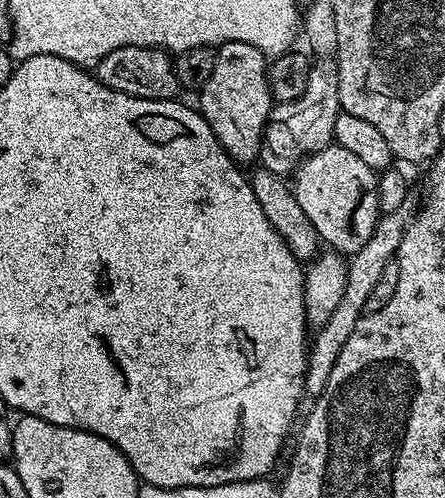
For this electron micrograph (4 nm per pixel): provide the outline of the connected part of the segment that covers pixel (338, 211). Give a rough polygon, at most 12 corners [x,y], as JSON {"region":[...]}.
{"region":[[333,143],[299,162],[298,207],[329,250],[359,251],[378,177]]}

